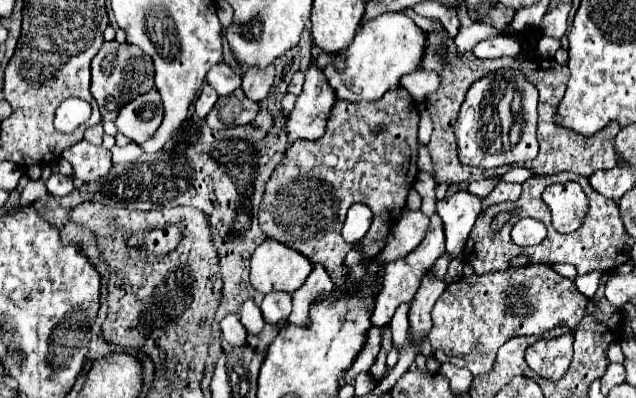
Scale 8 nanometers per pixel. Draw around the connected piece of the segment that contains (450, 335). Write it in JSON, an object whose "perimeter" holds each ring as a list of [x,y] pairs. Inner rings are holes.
{"perimeter":[[[523,266],[523,268],[507,268],[489,274],[473,274],[463,276],[457,282],[449,284],[445,292],[439,296],[431,310],[433,328],[429,330],[429,342],[433,348],[433,356],[439,362],[451,362],[465,366],[477,374],[487,374],[495,362],[495,354],[503,342],[517,336],[517,330],[553,330],[555,326],[575,328],[579,320],[585,316],[587,296],[583,296],[575,282],[559,276],[551,270],[551,266]]]}

